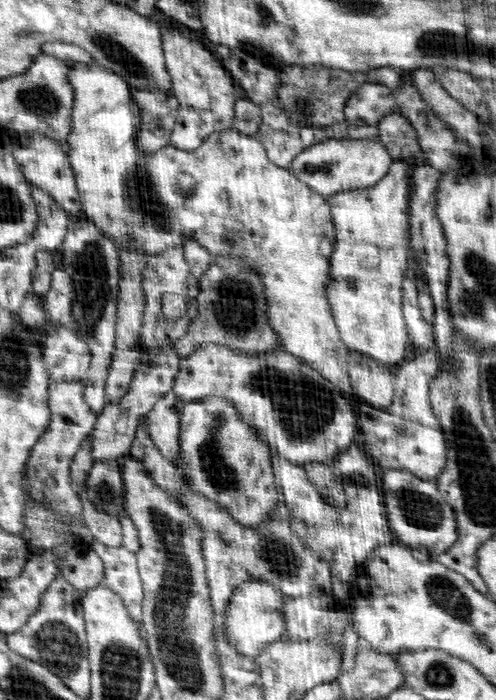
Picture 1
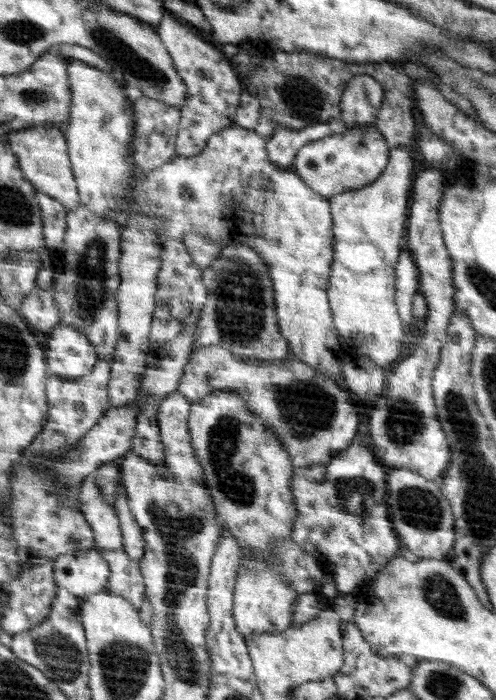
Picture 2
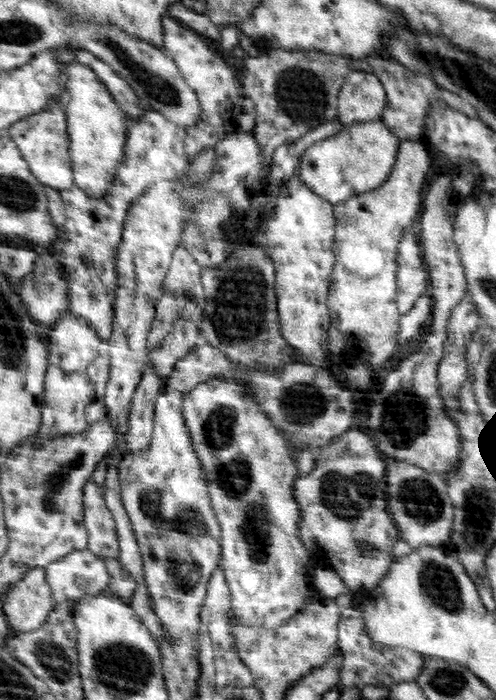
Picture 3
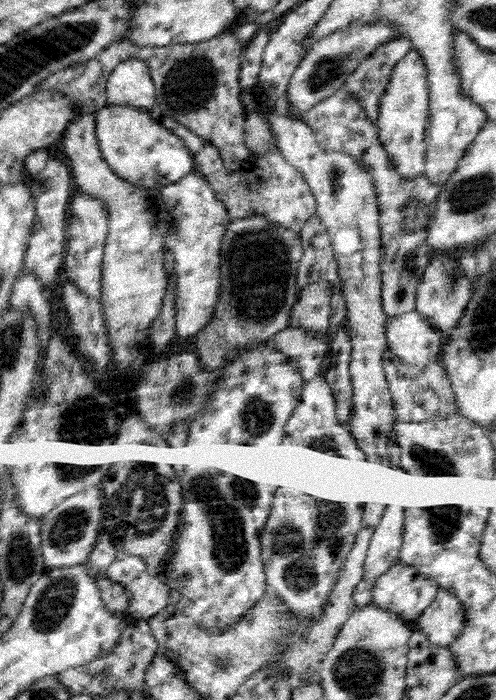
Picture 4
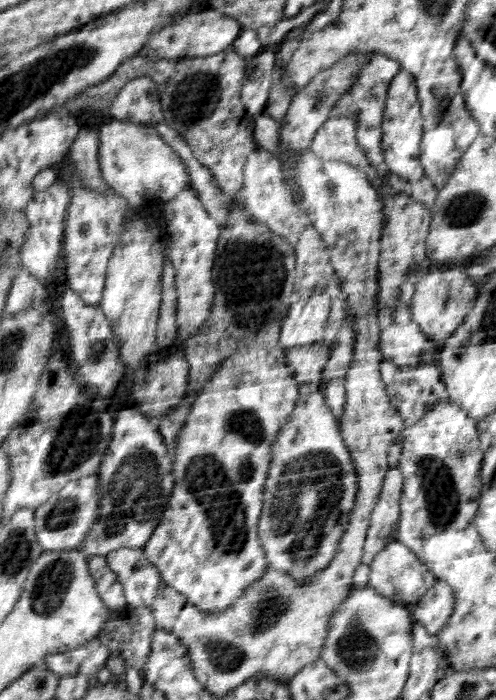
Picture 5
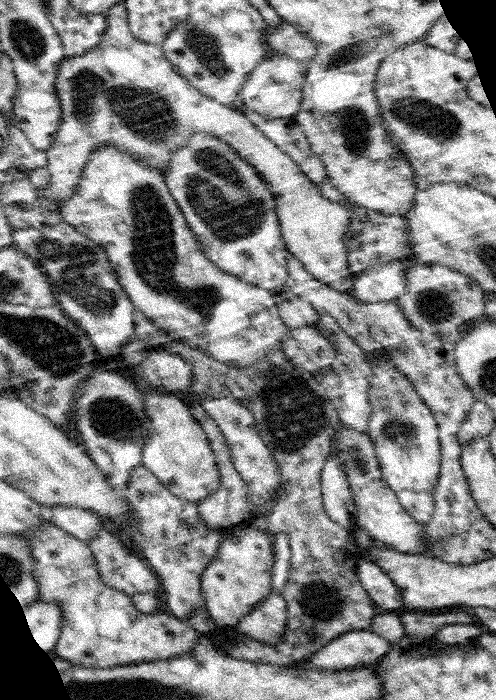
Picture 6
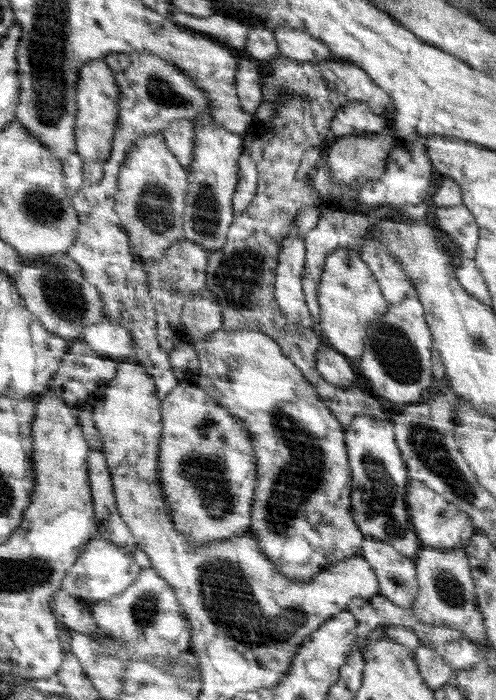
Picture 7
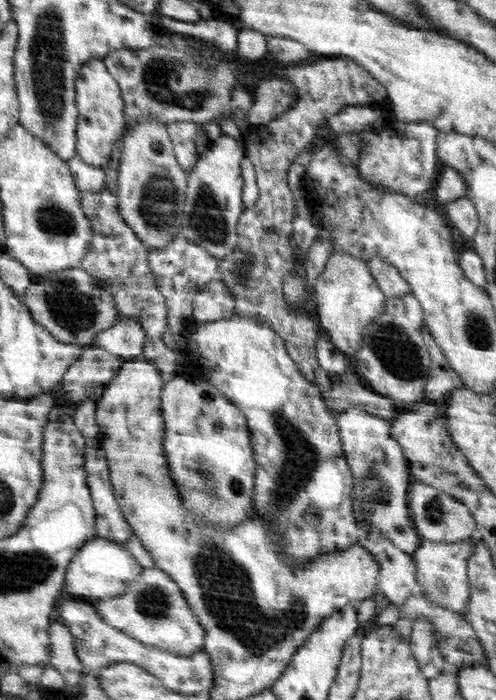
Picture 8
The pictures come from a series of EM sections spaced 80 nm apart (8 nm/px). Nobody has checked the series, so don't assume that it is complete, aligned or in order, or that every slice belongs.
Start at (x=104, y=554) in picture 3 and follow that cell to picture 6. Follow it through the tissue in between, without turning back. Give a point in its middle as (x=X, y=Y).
(x=283, y=132)

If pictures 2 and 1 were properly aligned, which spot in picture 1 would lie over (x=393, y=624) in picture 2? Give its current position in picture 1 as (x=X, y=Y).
(x=397, y=618)

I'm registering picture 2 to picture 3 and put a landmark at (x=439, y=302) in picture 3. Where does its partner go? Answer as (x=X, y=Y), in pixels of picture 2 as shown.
(x=436, y=301)

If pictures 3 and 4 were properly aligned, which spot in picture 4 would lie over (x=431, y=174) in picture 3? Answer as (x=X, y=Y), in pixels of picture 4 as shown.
(x=65, y=153)

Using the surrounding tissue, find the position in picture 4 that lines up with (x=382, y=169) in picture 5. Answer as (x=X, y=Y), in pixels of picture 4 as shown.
(x=382, y=153)

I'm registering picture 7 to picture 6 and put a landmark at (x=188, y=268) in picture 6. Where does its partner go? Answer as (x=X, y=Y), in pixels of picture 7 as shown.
(x=270, y=454)

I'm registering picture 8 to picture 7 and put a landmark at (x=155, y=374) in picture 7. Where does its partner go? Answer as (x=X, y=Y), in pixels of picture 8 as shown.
(x=156, y=369)

